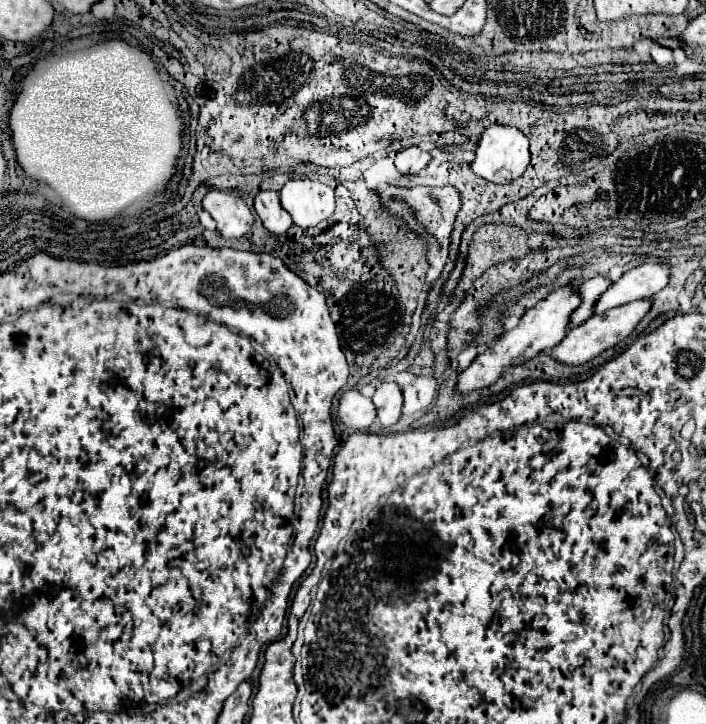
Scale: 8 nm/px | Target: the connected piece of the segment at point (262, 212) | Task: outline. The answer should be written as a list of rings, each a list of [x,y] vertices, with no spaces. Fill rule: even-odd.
[[[260,191],[254,197],[254,209],[270,233],[282,235],[292,225],[290,215],[286,215],[286,211],[282,211],[280,207],[280,199],[276,191]]]

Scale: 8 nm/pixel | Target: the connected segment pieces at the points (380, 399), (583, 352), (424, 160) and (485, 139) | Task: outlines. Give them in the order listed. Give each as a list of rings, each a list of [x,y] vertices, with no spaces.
[[[380,383],[372,401],[378,411],[378,421],[384,427],[392,427],[398,423],[398,419],[402,415],[404,397],[402,397],[402,391],[396,383]]]
[[[640,299],[640,301],[626,303],[622,307],[614,307],[614,309],[606,311],[606,315],[592,315],[580,327],[570,329],[566,333],[566,337],[562,339],[562,343],[558,343],[552,349],[554,359],[558,359],[558,363],[566,363],[568,367],[578,367],[578,365],[584,365],[584,363],[592,361],[594,357],[598,357],[600,353],[604,353],[606,349],[618,345],[624,337],[628,337],[632,333],[632,329],[638,325],[638,321],[648,313],[650,305],[652,305],[650,299]]]
[[[408,147],[396,155],[396,169],[402,175],[416,175],[430,163],[430,159],[432,159],[430,153],[422,151],[418,147]]]
[[[488,127],[478,143],[476,149],[476,159],[472,161],[472,171],[476,175],[480,175],[482,179],[490,181],[490,183],[510,183],[518,177],[522,177],[522,173],[526,171],[526,167],[530,165],[530,143],[526,139],[526,135],[522,131],[518,131],[516,127]]]

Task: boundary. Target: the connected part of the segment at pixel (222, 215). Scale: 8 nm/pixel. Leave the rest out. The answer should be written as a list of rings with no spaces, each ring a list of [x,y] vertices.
[[[210,189],[202,199],[202,205],[218,223],[218,231],[222,237],[240,239],[250,233],[254,215],[250,213],[242,197],[220,189]]]

